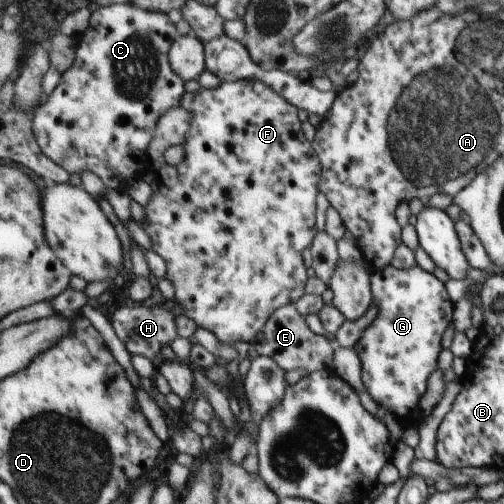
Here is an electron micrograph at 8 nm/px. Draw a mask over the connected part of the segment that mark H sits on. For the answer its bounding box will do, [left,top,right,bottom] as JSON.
[109,301,179,360]

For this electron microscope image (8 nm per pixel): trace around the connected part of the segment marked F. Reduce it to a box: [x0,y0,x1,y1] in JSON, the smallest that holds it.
[141,79,322,344]

